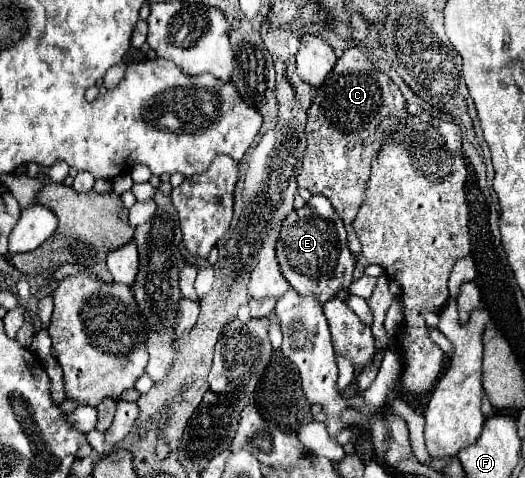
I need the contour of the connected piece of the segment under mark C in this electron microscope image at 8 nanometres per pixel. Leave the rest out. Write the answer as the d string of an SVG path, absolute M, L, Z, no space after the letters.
M355 46L347 48L337 60L333 72L317 88L311 108L307 110L307 150L297 184L311 194L323 194L331 200L347 228L349 250L353 254L361 252L361 244L351 222L365 198L365 182L369 178L373 154L377 154L381 138L389 134L389 128L401 114L405 114L401 90Z

